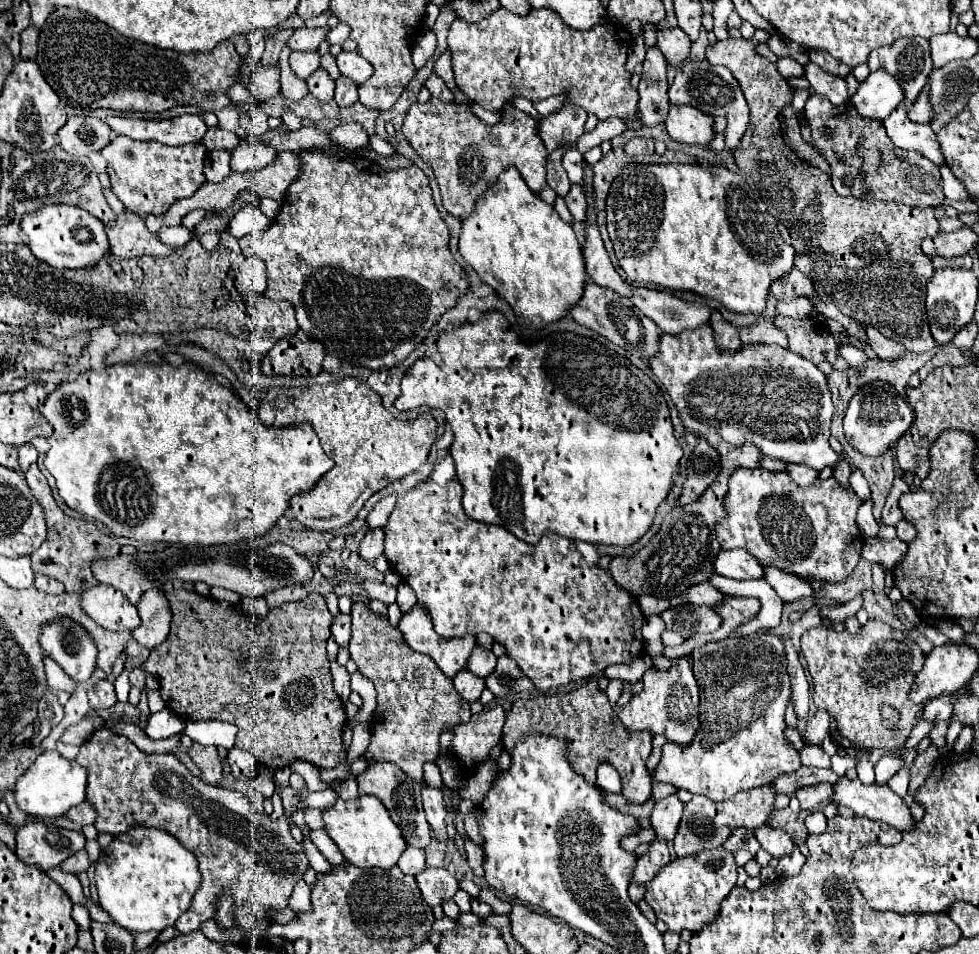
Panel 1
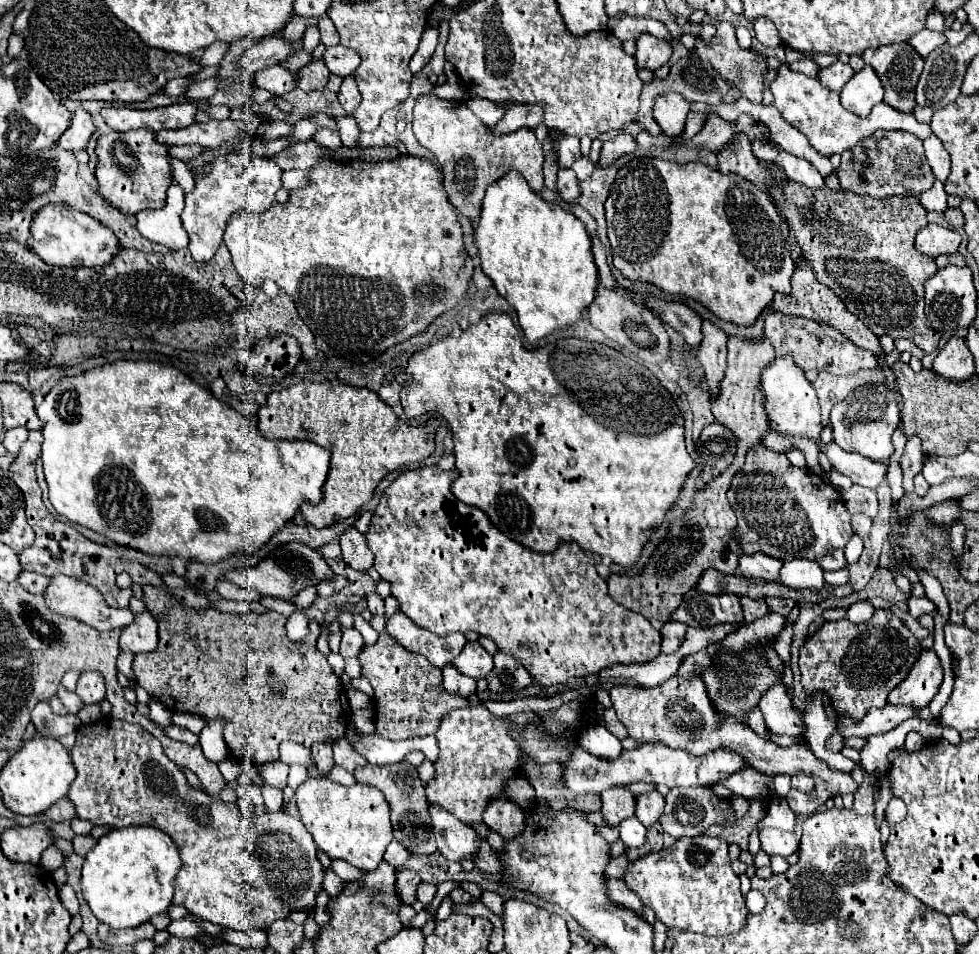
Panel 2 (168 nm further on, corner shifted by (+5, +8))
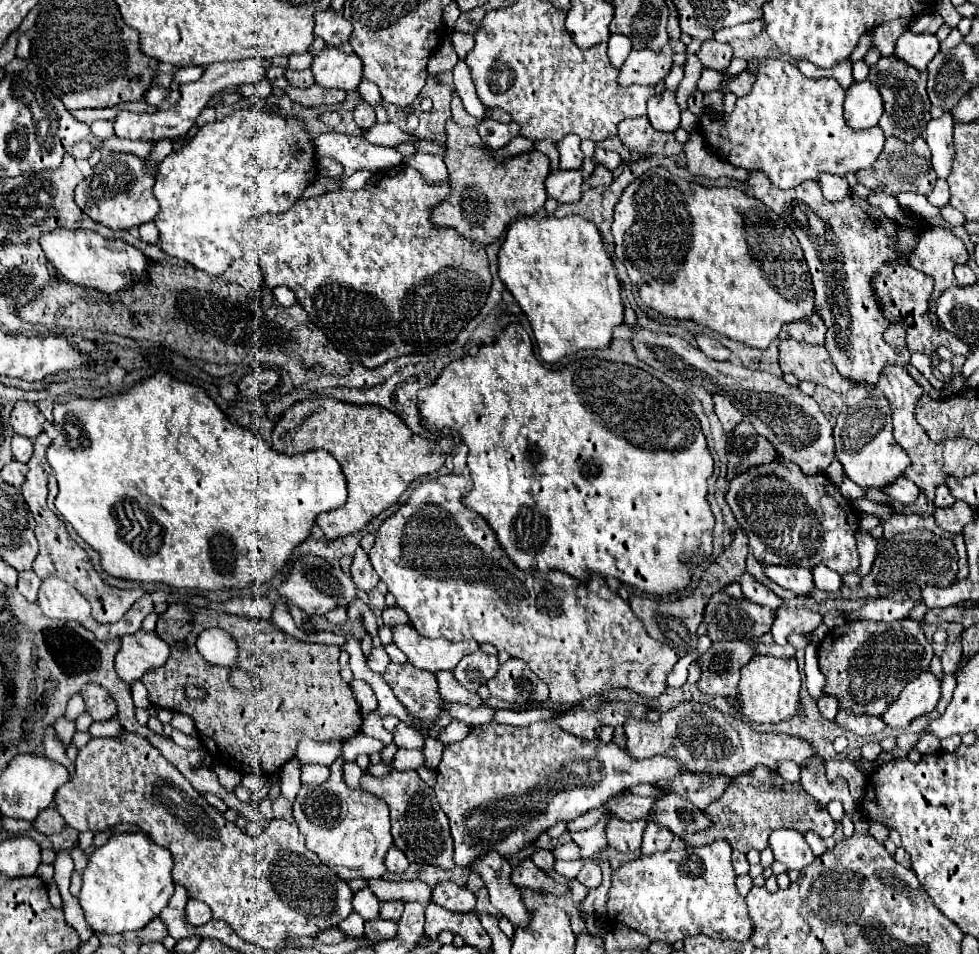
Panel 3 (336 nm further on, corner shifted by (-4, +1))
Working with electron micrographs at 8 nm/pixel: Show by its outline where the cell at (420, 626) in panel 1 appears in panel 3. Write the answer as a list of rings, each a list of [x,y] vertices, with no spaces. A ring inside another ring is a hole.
[[[411,625],[393,627],[393,643],[407,655],[407,661],[419,669],[431,673],[443,669],[455,669],[455,665],[469,653],[479,649],[477,641],[447,641],[447,639],[425,639]]]

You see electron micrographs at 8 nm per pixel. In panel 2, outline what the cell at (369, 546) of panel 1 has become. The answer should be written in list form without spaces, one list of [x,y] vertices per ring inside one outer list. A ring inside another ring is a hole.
[[[354,526],[346,528],[340,536],[340,546],[342,546],[342,558],[348,566],[352,566],[358,572],[366,572],[372,562],[374,554],[366,542],[366,536],[358,532]]]

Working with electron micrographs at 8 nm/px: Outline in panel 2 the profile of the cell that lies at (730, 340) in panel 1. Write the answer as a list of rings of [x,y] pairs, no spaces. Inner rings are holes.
[[[704,320],[702,334],[704,334],[704,338],[698,348],[698,360],[702,362],[702,368],[706,370],[706,378],[712,386],[712,390],[716,390],[718,382],[724,378],[724,372],[726,372],[728,336],[718,326],[714,326],[710,320]]]

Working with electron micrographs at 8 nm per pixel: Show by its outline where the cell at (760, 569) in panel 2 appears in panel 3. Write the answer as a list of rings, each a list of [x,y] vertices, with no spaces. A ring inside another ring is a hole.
[[[769,565],[765,567],[767,577],[771,577],[777,585],[797,593],[797,595],[807,595],[815,591],[813,575],[811,569],[805,567],[779,567],[779,565]]]

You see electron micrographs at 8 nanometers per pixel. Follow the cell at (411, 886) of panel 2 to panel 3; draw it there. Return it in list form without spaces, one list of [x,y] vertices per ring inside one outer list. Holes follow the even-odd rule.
[[[387,901],[387,903],[381,903],[381,913],[379,917],[381,919],[391,919],[391,921],[397,921],[403,913],[403,901]]]

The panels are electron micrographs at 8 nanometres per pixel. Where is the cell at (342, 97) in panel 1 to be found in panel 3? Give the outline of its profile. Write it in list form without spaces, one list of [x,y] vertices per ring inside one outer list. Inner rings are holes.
[[[361,101],[361,103],[355,107],[355,111],[353,111],[353,119],[355,119],[357,127],[369,129],[369,127],[375,125],[375,111],[373,111],[373,107],[371,107],[369,103]]]

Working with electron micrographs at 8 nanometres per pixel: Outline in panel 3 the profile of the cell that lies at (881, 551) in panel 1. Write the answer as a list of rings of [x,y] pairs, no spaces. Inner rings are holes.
[[[825,565],[815,567],[815,569],[813,569],[813,577],[815,577],[817,589],[823,589],[823,591],[833,591],[833,593],[837,593],[839,587],[843,585],[843,583],[841,583],[841,575],[835,573],[835,571],[831,571],[831,569],[827,569]]]

